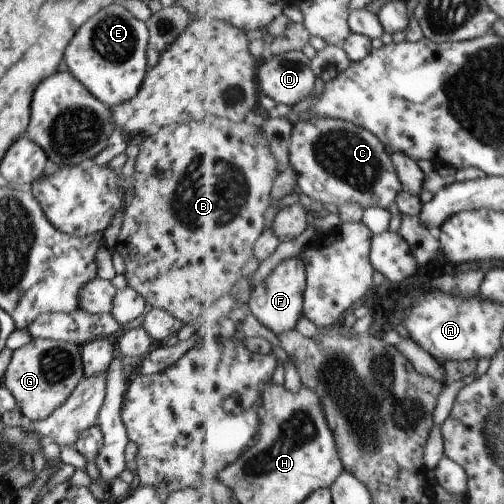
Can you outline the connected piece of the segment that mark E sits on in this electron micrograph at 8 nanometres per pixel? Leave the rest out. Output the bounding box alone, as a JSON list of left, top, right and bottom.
[64,2,149,107]

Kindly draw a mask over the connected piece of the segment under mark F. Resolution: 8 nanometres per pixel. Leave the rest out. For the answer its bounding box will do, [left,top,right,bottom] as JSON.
[246,257,308,336]

